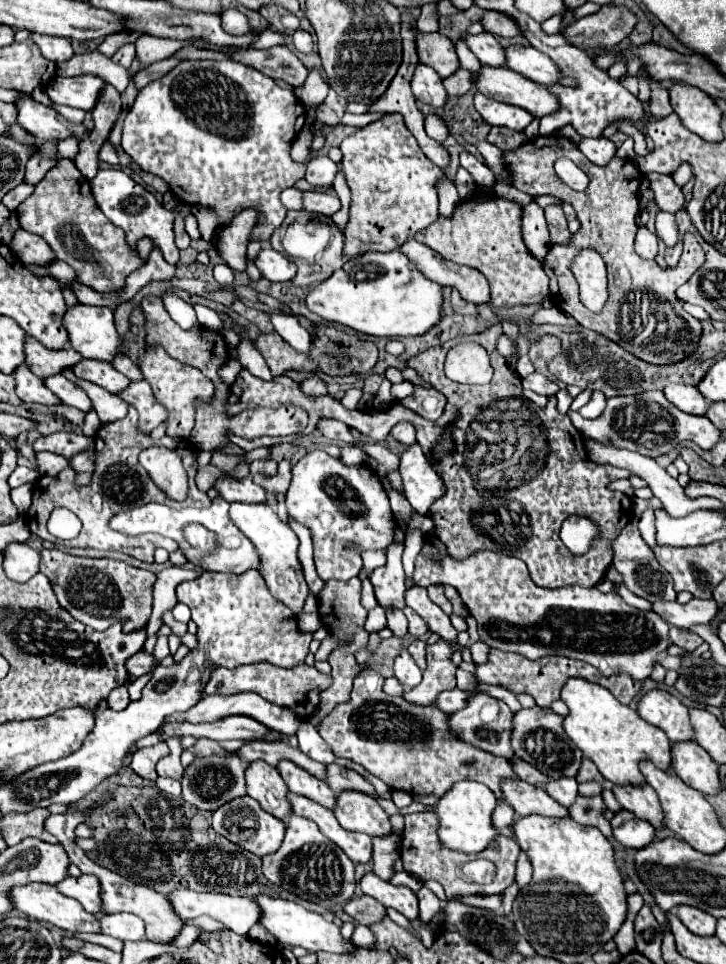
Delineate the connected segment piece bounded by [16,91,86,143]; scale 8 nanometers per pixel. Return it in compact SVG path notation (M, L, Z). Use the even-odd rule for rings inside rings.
M18 91L18 123L36 137L38 143L44 143L48 139L64 139L68 135L76 135L78 139L84 139L86 127L84 125L72 125L62 115L58 115L54 109L44 107L42 103L34 101L32 95Z

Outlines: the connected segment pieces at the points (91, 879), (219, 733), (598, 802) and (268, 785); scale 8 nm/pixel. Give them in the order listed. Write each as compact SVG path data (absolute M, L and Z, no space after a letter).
M82 875L82 877L66 877L62 883L56 883L56 889L72 899L78 899L82 907L90 913L98 913L100 903L100 883L94 875Z
M230 715L226 719L214 721L214 723L166 723L162 725L162 739L168 739L172 735L194 735L198 737L210 737L216 741L222 739L264 739L270 735L272 729L262 725L260 721L248 717L248 715Z
M578 797L568 811L570 811L570 817L580 825L592 825L600 829L604 837L610 837L612 829L610 829L610 823L604 819L604 809L606 805L602 797Z
M258 759L252 761L246 769L246 793L254 797L264 811L270 811L278 819L290 815L290 803L286 799L286 783L282 781L276 767Z

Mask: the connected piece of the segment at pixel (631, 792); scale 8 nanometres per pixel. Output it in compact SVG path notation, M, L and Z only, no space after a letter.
M612 785L614 797L620 801L622 807L636 813L640 819L650 821L654 827L662 827L662 809L658 803L658 795L650 785L638 785L638 787L618 787Z

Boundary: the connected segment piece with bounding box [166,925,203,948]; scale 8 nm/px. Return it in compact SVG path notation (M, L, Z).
M185 925L182 930L170 943L166 943L166 945L172 945L172 947L189 947L202 933L202 929L200 927L194 925Z

